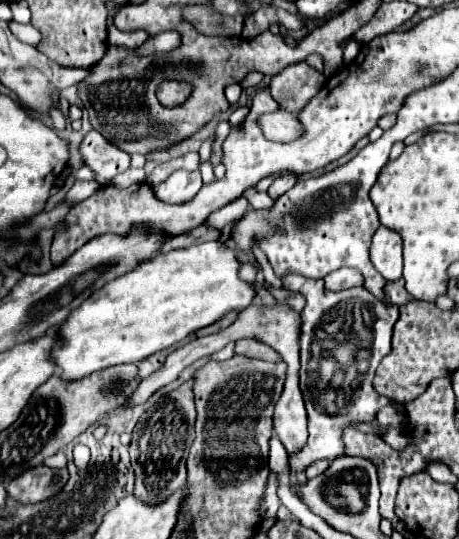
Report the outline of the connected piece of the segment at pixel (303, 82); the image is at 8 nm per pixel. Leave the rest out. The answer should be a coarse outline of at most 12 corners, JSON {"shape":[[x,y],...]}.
{"shape":[[305,61],[271,77],[279,111],[259,117],[267,139],[299,139],[301,109],[325,79]]}

